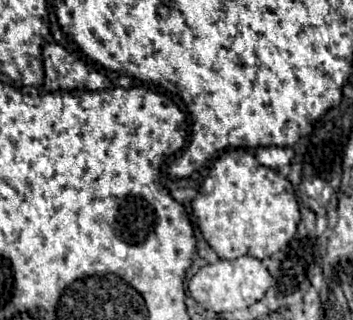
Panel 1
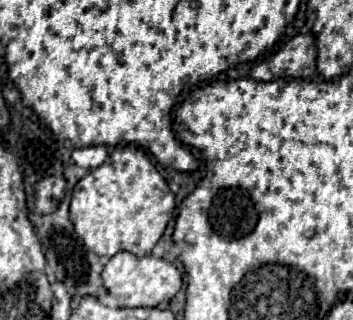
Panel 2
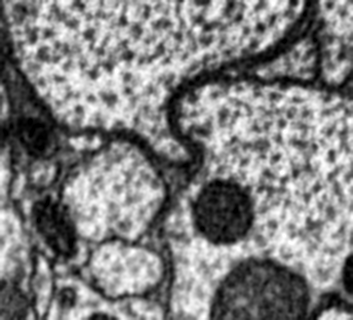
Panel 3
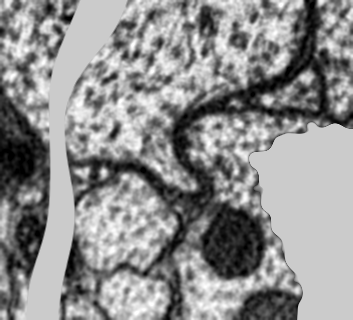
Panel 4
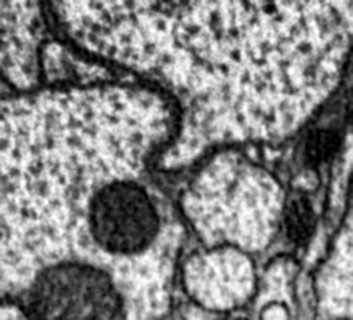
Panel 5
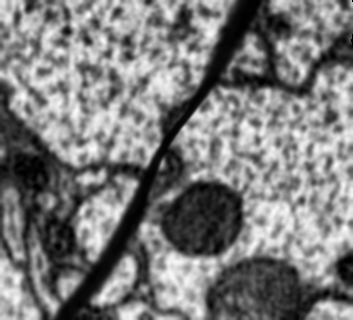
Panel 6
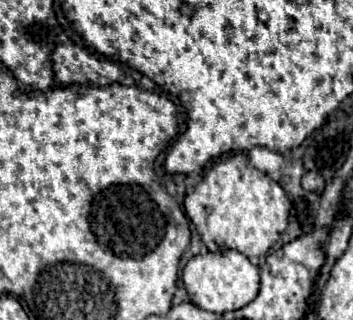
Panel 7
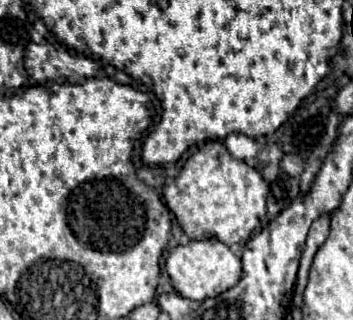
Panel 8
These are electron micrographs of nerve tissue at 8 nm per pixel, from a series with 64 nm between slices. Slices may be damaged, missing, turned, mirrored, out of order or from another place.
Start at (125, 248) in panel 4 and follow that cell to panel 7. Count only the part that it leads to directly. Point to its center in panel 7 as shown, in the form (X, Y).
(237, 207)

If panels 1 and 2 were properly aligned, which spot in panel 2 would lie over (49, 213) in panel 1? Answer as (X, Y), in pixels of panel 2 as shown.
(319, 199)

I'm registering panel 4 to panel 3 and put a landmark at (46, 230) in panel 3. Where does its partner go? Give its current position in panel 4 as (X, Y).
(30, 255)

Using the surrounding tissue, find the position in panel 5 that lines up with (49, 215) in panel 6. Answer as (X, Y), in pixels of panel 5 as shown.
(304, 189)

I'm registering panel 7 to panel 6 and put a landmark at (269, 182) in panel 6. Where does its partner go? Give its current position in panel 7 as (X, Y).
(62, 182)

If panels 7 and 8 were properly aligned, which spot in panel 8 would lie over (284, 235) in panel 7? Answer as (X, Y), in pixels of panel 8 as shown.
(263, 221)

